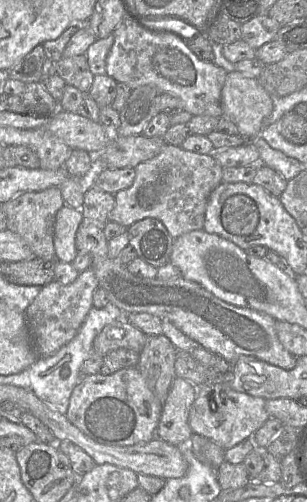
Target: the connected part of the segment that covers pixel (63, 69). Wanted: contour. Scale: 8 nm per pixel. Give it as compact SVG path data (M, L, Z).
M85 54L61 58L56 63L56 73L66 84L76 87L88 94L93 83L94 74L89 69Z

